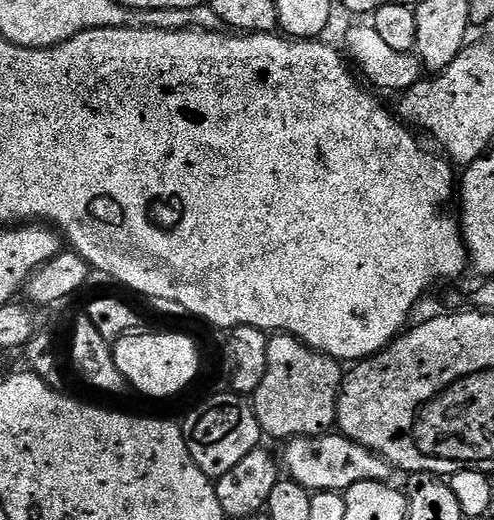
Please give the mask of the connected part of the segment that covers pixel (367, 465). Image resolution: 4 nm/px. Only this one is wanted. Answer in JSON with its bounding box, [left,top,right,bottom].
[282,433,397,493]

